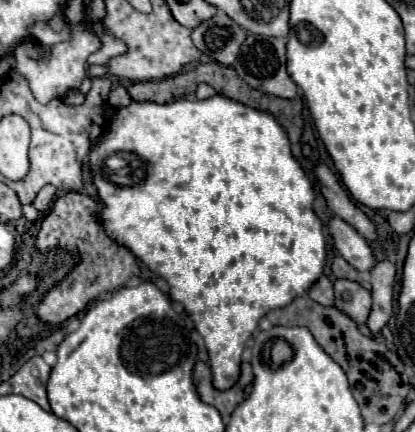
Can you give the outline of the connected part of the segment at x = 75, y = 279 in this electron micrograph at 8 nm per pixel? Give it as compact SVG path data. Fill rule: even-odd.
M68 192L54 200L54 206L40 224L40 232L36 236L34 246L40 252L64 248L68 252L80 254L80 262L70 270L68 278L64 278L58 286L50 288L36 306L36 316L46 324L62 324L70 316L82 312L100 294L112 292L124 286L132 276L140 274L136 256L128 248L112 242L102 230L98 222L98 202L82 192ZM82 294L84 294L84 304L82 304Z

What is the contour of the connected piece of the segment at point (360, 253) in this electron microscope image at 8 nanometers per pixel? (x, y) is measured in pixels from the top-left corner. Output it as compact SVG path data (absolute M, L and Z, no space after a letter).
M332 216L326 222L326 230L334 242L334 248L346 258L350 266L354 266L358 272L368 272L374 266L374 256L368 246L368 242L342 218Z

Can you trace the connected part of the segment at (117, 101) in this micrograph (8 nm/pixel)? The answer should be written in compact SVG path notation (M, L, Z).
M116 84L116 86L112 88L108 100L110 100L110 104L116 106L116 108L120 108L120 106L128 106L128 104L132 102L130 96L128 96L128 92L126 92L126 88L124 88L122 84Z

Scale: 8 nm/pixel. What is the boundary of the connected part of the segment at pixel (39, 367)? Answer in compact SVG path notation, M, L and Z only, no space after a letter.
M34 356L28 362L24 362L24 366L10 378L12 392L26 396L28 400L36 402L44 410L50 410L46 400L48 374L50 374L50 366L40 356Z

